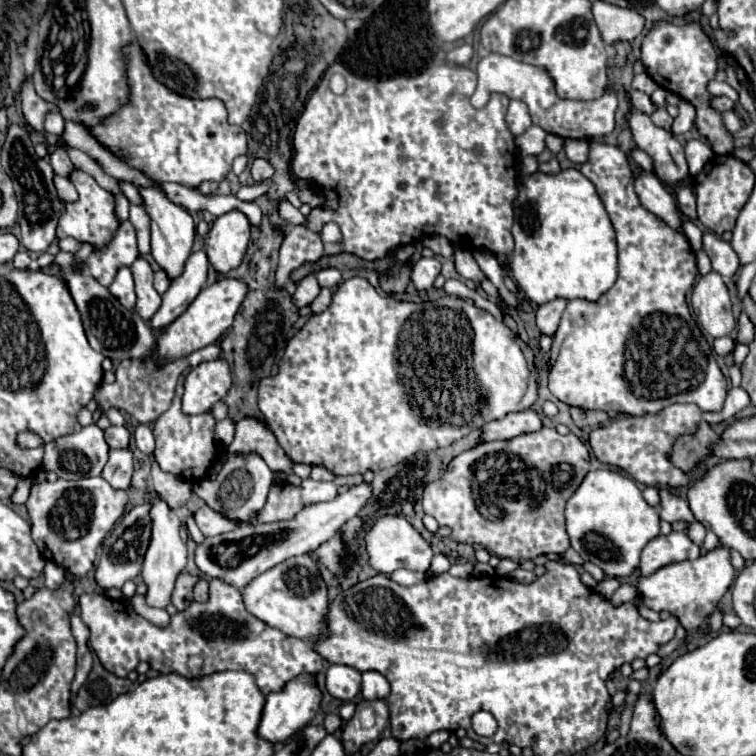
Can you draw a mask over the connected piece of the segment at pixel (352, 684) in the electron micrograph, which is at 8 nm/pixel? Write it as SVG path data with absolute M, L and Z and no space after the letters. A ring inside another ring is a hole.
M330 665L326 669L326 691L342 701L352 701L360 693L360 671L348 665Z

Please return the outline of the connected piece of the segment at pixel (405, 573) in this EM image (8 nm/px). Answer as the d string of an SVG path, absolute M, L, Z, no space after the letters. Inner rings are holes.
M398 569L396 573L390 575L390 579L396 581L398 585L402 585L402 587L410 587L410 585L422 583L422 581L426 579L426 575L424 575L424 573L412 573L412 571L408 571L408 569Z

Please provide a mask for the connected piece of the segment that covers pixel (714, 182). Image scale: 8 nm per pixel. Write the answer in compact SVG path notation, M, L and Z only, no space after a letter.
M714 155L712 161L708 161L704 169L694 177L694 183L694 193L698 201L698 221L716 235L732 231L740 209L744 207L754 189L752 169L734 155Z

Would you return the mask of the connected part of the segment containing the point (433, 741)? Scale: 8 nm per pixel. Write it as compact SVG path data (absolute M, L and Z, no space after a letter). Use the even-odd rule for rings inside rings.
M445 730L435 732L428 737L427 745L431 749L439 749L444 742L448 741L450 735L451 732Z

